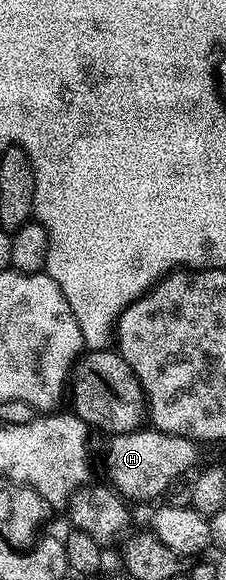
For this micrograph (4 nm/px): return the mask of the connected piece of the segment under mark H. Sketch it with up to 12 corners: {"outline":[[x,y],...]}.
{"outline":[[141,427],[115,434],[107,480],[128,503],[163,498],[201,446]]}

